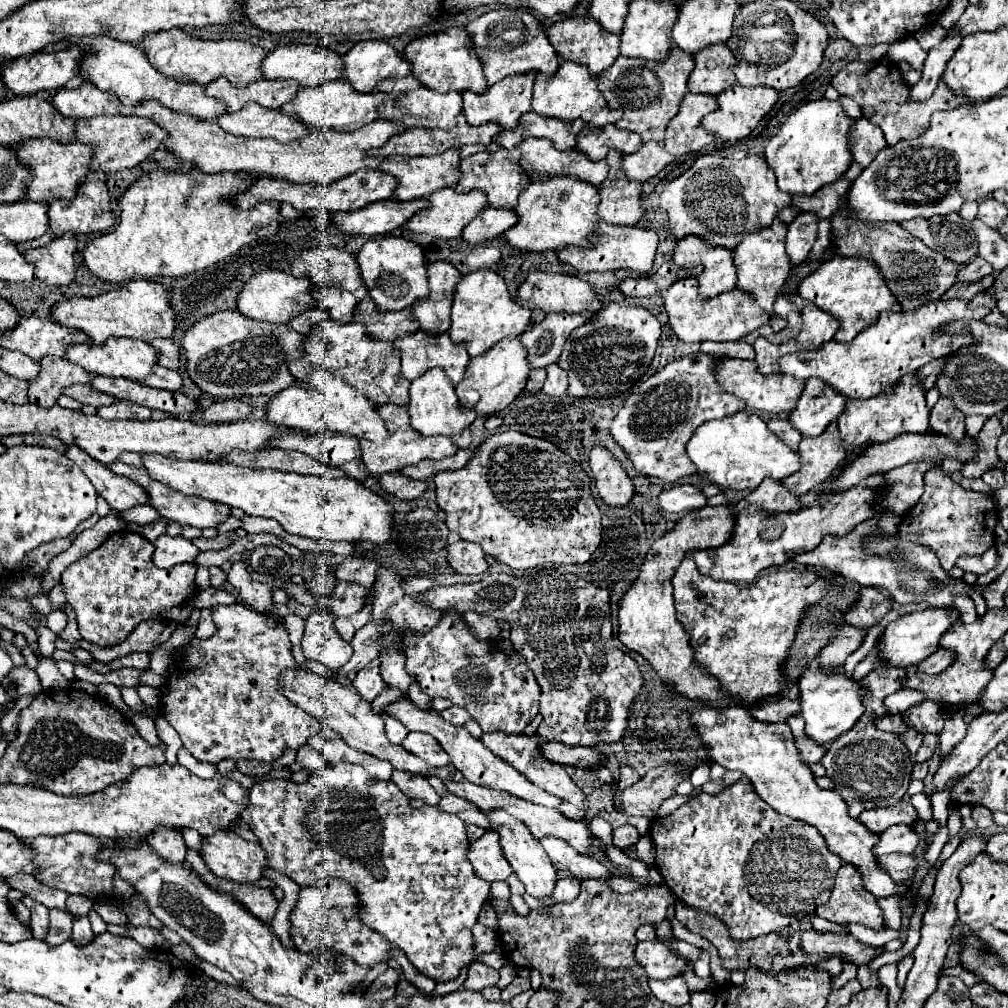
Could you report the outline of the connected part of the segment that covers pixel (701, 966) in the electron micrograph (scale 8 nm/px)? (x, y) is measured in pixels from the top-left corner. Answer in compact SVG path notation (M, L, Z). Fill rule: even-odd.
M701 951L699 959L693 963L693 969L695 969L695 975L697 977L709 977L711 971L709 971L709 953L707 951Z

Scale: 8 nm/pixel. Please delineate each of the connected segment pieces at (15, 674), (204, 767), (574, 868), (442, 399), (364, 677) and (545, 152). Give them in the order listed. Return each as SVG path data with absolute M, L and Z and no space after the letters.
M27 665L23 667L13 667L7 677L1 681L1 685L7 689L7 693L17 699L23 697L27 693L37 693L41 691L41 683L39 677L35 673L35 669L29 669Z
M181 747L181 751L179 751L179 763L185 765L193 775L197 775L201 779L213 779L215 773L217 773L217 767L213 763L209 765L207 761L195 759L185 747Z
M543 837L539 839L539 843L543 845L547 857L551 859L553 867L559 871L571 871L579 881L583 879L609 879L609 869L605 865L601 865L599 861L595 861L593 857L587 857L579 851L575 851L571 845L563 843L563 839L559 837Z
M441 367L429 369L425 375L417 377L415 381L411 381L411 401L407 405L409 417L411 417L411 425L421 433L421 435L459 435L465 427L469 427L475 419L477 413L471 409L463 409L459 407L459 399L455 395L455 385L447 379L445 371Z
M373 667L373 669L361 669L355 677L355 689L357 693L367 699L367 701L373 701L383 689L385 689L385 681L383 677L379 675L379 667Z
M525 139L519 149L523 153L521 165L523 169L527 169L531 181L553 175L571 175L587 179L589 183L599 187L609 173L609 165L605 159L595 163L581 151L559 151L547 139Z

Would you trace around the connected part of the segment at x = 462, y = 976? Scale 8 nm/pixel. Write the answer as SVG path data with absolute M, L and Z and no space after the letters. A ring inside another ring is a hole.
M468 968L461 969L459 976L446 983L437 983L435 989L430 993L431 997L437 997L437 995L444 995L454 991L463 990L463 983L467 977Z

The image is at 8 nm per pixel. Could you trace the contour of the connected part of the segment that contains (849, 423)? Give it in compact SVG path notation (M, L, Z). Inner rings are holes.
M917 373L905 375L889 395L847 401L847 407L839 417L839 431L847 451L853 451L853 447L857 447L859 443L885 443L903 433L925 433L927 425L929 409L925 403L925 389L921 387Z

